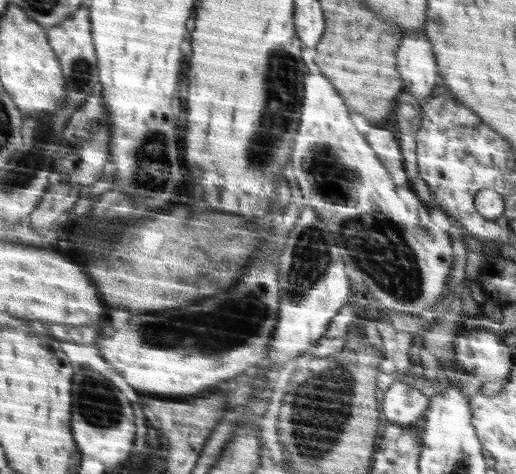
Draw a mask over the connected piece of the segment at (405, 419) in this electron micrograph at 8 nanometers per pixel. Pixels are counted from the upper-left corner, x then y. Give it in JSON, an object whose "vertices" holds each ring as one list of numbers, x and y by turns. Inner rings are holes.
{"vertices":[[395,382,384,392,383,413,387,421,401,429,412,429,429,405,429,397,421,392,420,385,407,387]]}

